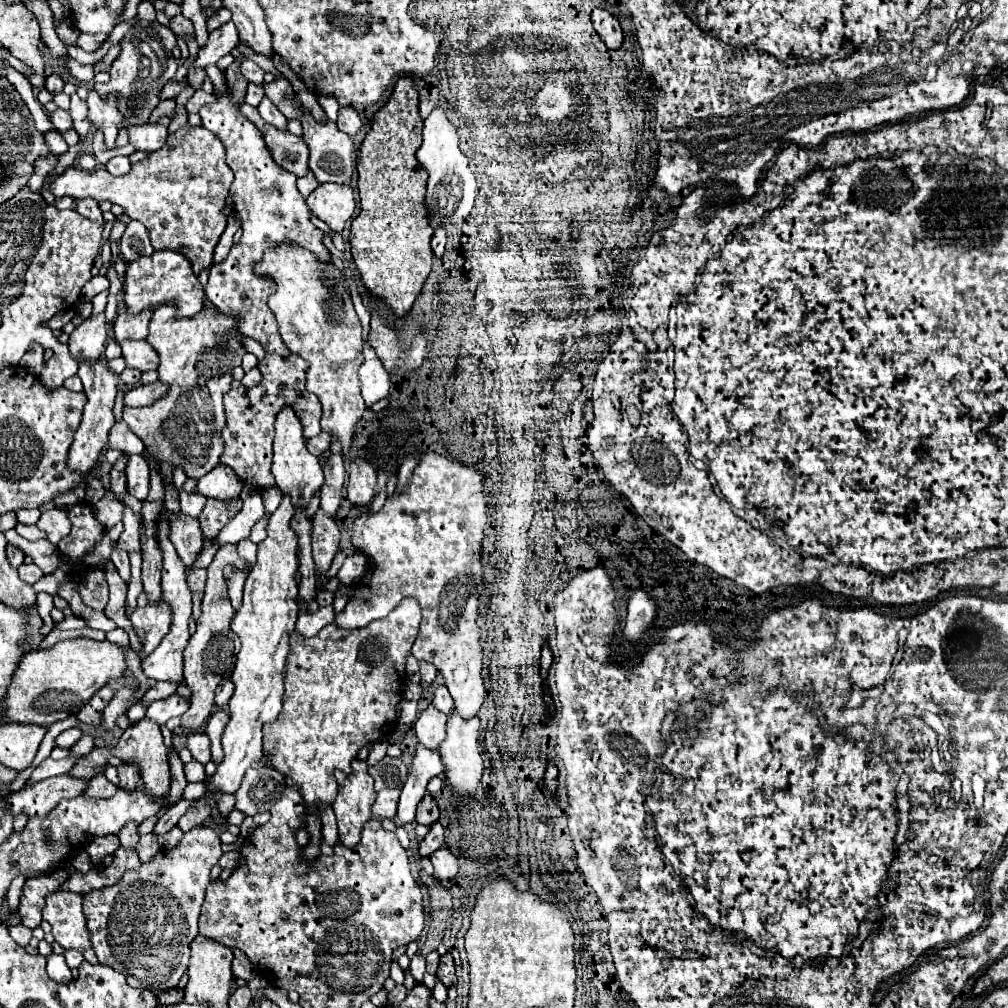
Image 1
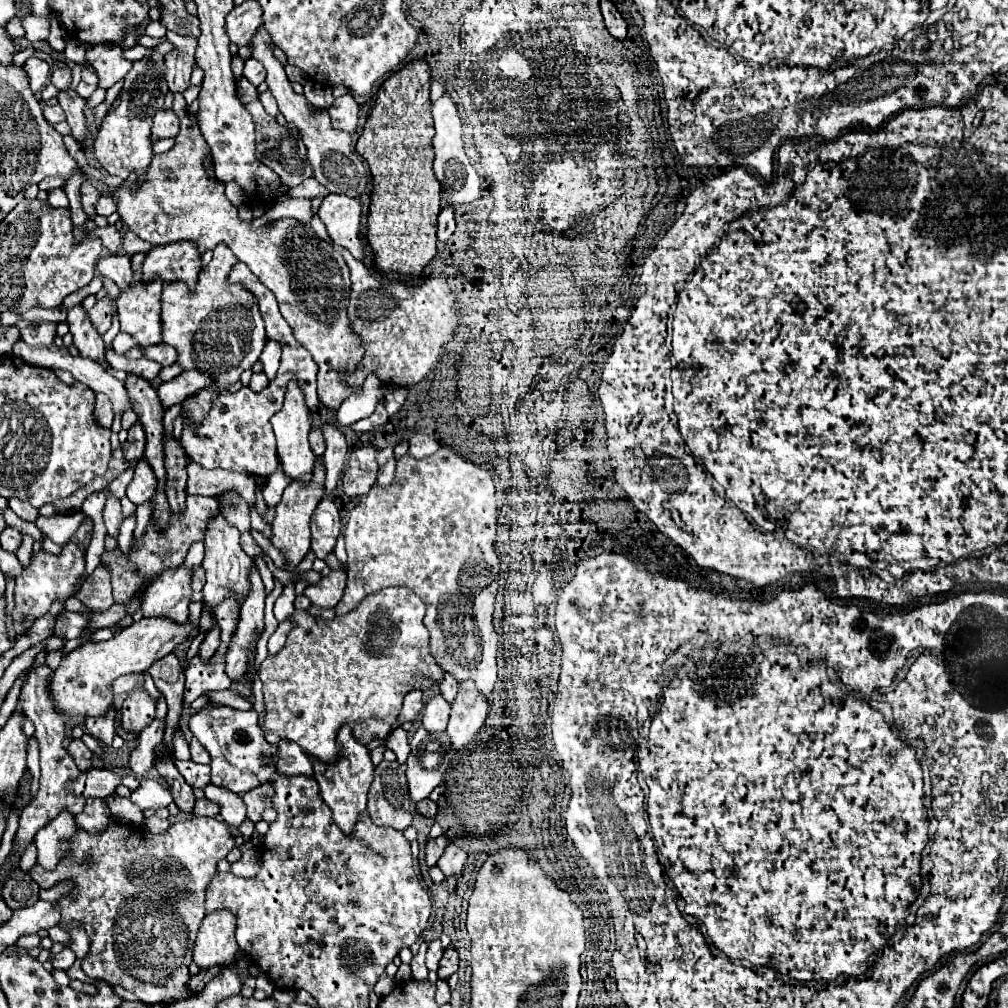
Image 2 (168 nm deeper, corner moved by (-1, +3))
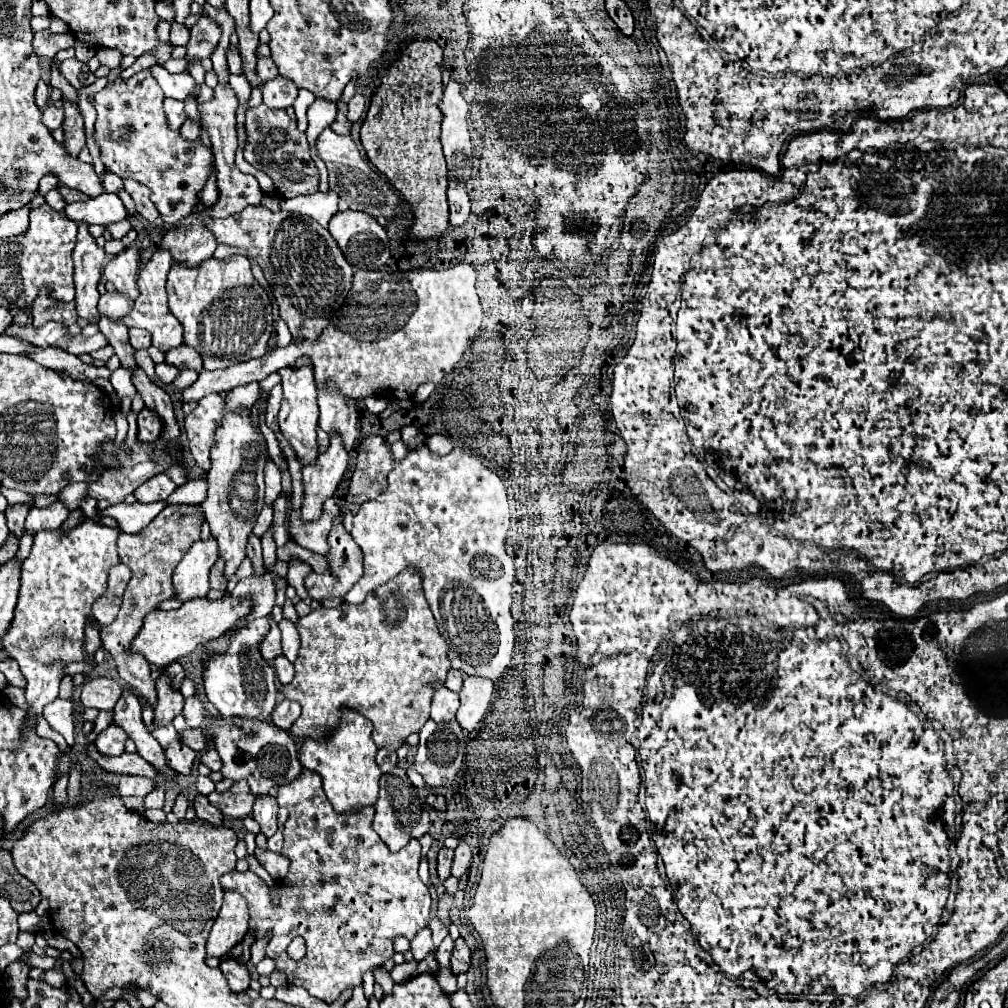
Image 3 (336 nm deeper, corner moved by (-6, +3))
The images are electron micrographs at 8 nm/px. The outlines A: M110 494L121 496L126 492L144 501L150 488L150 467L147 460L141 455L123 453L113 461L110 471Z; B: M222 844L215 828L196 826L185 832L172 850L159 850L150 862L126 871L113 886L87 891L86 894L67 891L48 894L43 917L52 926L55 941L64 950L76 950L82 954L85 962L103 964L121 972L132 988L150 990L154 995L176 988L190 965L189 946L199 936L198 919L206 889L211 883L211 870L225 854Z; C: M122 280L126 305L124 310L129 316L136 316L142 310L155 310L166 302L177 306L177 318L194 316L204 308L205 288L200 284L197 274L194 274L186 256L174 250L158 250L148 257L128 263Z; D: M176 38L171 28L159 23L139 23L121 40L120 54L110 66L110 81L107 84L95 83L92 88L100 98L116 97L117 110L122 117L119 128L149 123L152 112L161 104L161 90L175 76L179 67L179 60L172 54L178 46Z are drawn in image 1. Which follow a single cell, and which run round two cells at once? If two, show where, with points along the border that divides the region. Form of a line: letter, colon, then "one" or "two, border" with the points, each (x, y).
A: two, border (129, 455), (124, 471), (127, 491)
B: two, border (83, 894), (82, 913), (86, 922), (85, 926), (99, 963)
C: one
D: one

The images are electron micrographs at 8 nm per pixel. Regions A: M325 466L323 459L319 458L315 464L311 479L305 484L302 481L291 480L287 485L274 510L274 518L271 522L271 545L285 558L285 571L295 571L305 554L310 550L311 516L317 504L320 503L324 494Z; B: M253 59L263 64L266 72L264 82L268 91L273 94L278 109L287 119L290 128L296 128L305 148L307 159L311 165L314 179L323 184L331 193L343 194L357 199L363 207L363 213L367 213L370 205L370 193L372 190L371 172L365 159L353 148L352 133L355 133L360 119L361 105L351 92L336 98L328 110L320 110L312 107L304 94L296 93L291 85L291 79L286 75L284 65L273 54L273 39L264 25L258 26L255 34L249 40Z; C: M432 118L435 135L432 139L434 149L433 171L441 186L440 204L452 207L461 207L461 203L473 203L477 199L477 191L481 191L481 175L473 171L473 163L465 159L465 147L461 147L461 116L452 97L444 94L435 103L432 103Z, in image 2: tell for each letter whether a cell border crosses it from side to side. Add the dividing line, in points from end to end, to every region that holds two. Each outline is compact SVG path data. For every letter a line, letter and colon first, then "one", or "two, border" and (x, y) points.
A: one
B: two, border (328, 110), (327, 114), (331, 123), (336, 128), (350, 134)
C: one

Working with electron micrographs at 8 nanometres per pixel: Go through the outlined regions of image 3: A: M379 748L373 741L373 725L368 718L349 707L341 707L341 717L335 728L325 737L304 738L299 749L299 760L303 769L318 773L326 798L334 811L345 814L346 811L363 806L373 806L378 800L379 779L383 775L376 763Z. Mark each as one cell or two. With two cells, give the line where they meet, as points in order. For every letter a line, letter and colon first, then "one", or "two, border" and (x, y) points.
A: one

